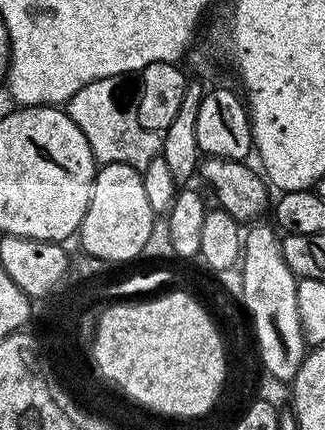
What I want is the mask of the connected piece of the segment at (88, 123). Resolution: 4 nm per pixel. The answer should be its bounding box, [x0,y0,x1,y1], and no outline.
[67,76,162,171]

